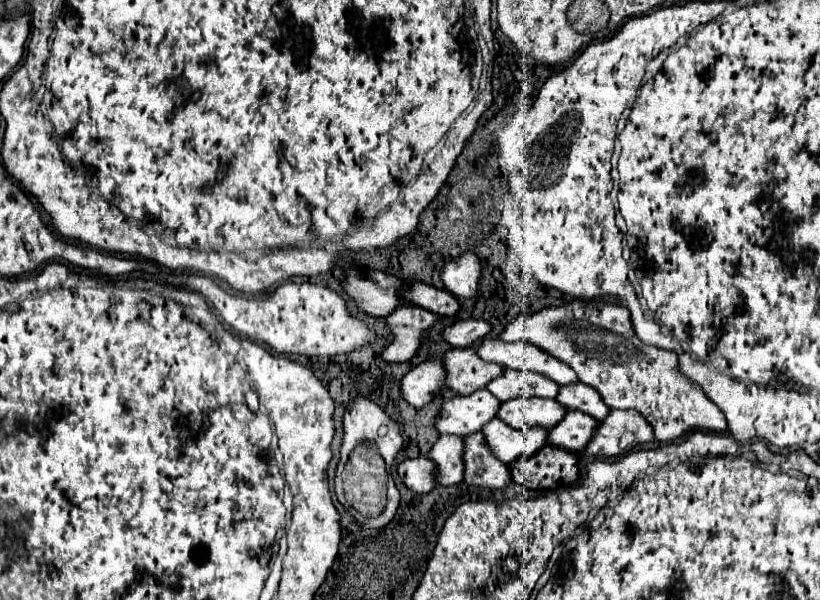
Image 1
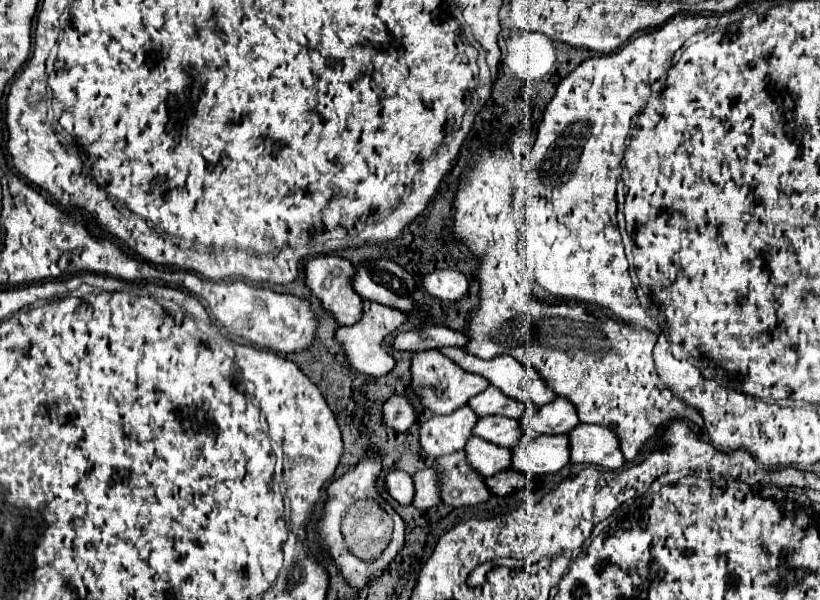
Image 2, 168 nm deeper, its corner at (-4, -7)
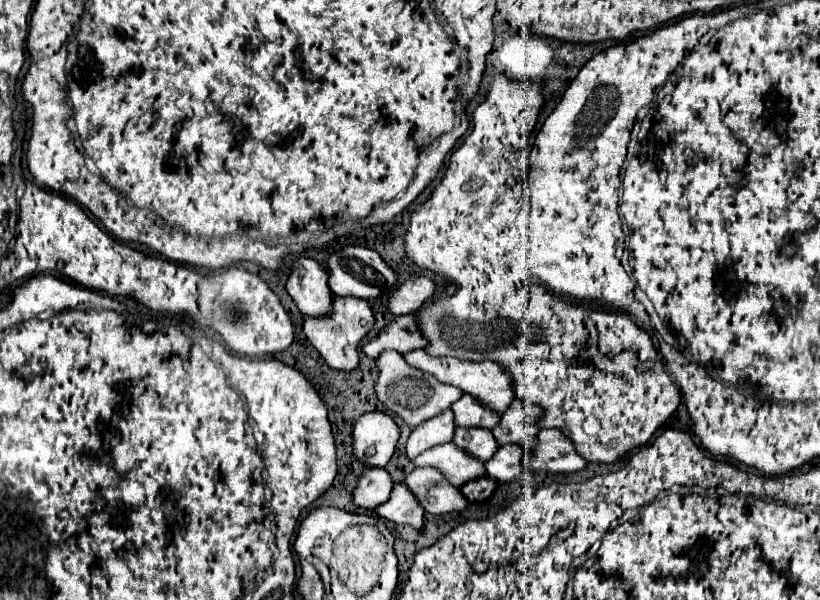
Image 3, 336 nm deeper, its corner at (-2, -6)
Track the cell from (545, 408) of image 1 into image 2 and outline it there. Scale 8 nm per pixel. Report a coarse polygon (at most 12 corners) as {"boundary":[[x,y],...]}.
{"boundary":[[481,417],[473,435],[499,447],[517,445],[518,420]]}

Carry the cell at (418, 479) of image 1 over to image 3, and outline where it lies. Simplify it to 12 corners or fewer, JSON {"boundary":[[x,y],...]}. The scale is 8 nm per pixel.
{"boundary":[[385,468],[365,472],[353,502],[377,508],[389,500],[395,482]]}

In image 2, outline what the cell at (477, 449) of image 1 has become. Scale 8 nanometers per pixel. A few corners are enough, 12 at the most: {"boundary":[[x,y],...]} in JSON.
{"boundary":[[465,453],[435,459],[439,497],[451,507],[489,499]]}

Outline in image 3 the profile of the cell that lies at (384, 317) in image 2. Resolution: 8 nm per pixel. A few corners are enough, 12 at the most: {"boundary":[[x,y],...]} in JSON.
{"boundary":[[333,298],[333,314],[303,330],[333,370],[359,368],[375,326],[367,300]]}

